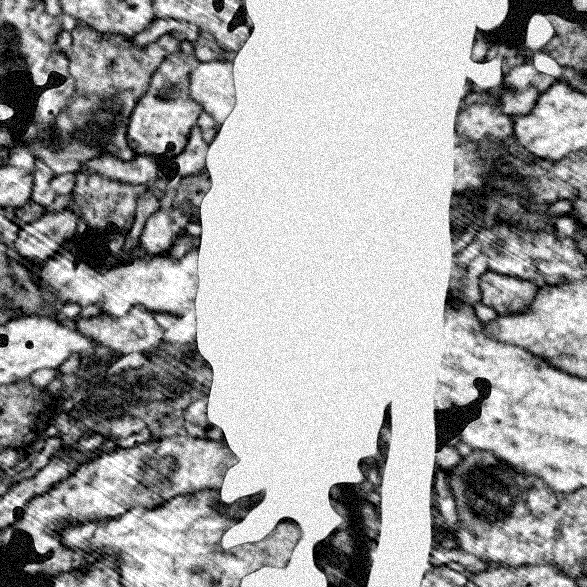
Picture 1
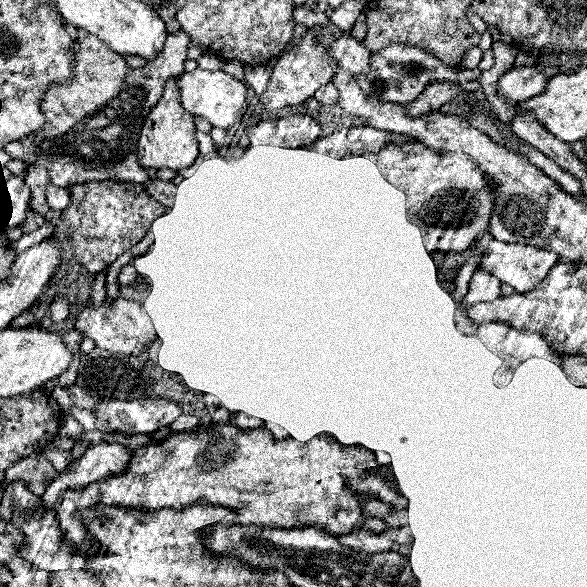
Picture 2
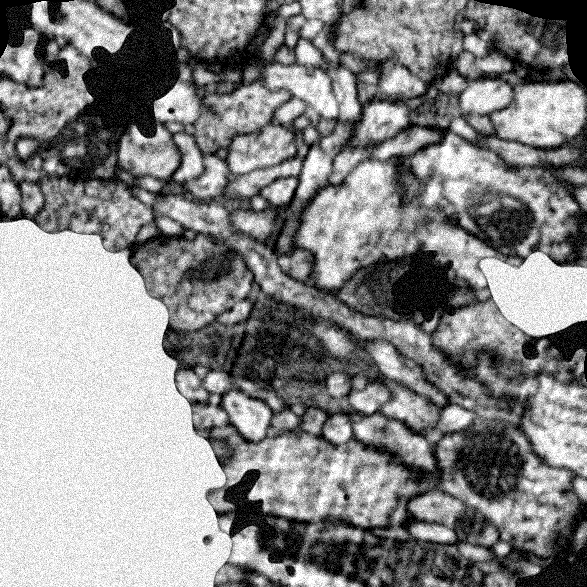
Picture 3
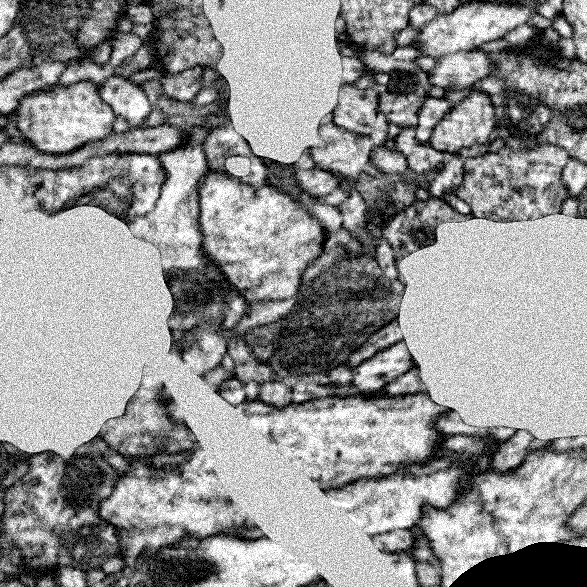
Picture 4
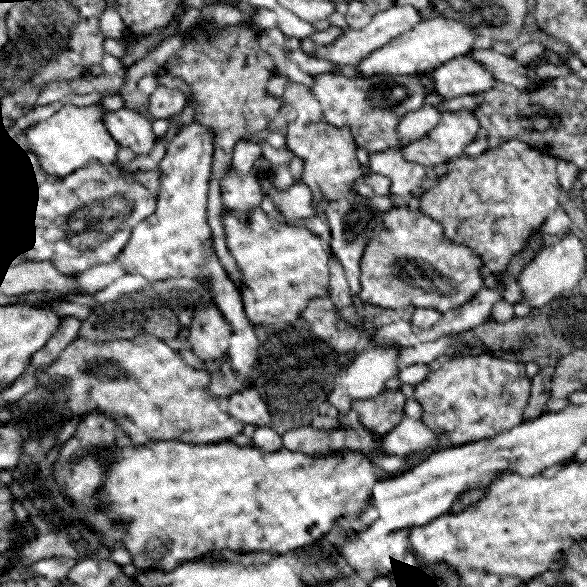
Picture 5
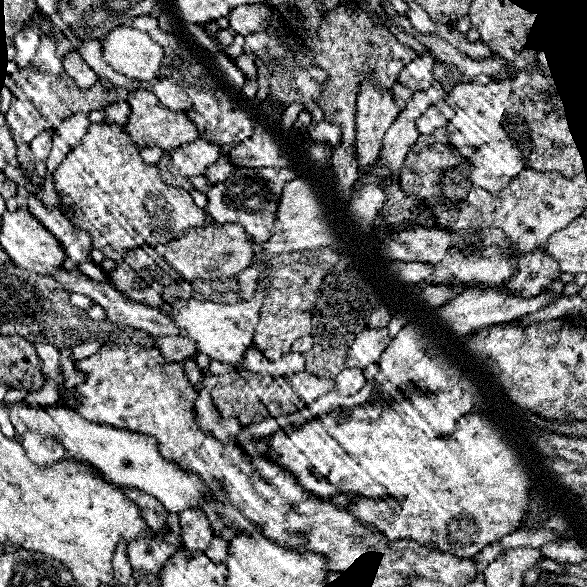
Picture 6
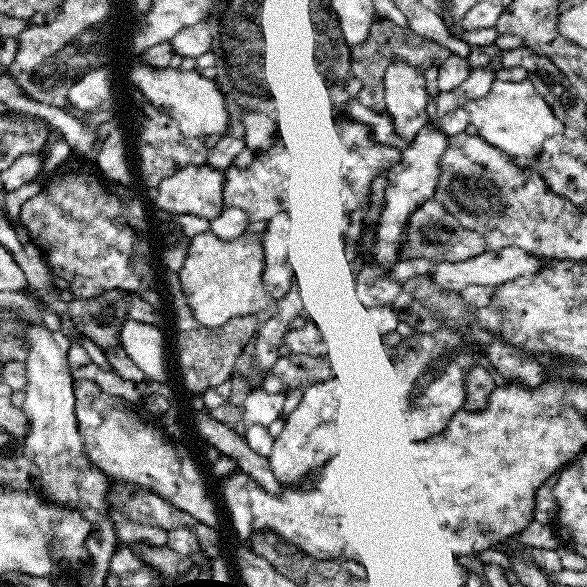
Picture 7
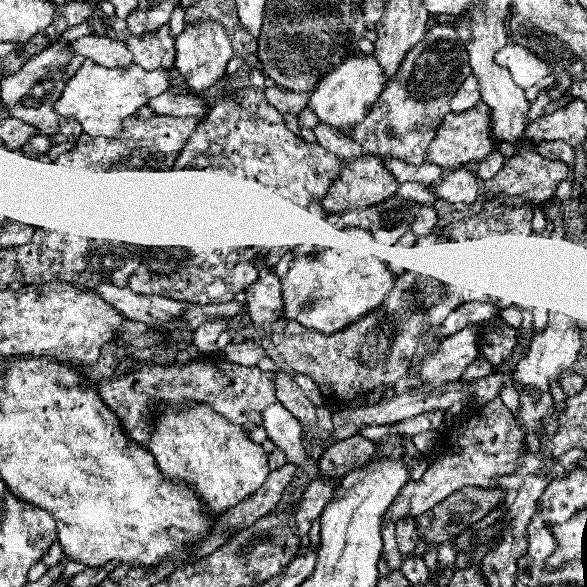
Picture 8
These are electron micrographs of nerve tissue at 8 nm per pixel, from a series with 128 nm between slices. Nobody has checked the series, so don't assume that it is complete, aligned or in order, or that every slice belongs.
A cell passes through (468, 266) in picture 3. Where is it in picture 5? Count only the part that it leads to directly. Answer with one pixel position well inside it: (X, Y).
(176, 242)

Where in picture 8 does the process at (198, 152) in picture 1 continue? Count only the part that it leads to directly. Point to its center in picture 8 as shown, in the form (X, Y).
(469, 96)

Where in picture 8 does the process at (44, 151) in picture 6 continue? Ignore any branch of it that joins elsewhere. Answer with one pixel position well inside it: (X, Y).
(570, 124)

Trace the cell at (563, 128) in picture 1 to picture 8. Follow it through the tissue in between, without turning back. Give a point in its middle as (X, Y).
(100, 98)

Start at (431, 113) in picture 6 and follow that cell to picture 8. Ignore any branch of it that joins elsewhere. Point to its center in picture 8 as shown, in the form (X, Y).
(167, 103)

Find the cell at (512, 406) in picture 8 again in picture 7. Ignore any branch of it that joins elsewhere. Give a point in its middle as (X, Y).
(77, 358)

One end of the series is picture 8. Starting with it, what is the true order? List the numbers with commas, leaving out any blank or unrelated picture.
8, 7, 6, 5, 4, 3, 2, 1

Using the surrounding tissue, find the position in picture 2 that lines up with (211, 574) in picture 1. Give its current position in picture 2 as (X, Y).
(214, 579)

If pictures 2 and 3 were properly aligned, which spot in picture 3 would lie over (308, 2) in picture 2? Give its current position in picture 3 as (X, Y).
(290, 8)

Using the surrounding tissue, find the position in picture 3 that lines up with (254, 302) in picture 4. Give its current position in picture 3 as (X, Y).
(336, 297)

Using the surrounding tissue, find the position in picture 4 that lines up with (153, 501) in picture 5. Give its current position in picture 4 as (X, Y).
(126, 513)

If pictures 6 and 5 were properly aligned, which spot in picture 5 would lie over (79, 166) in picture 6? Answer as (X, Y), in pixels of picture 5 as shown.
(528, 184)

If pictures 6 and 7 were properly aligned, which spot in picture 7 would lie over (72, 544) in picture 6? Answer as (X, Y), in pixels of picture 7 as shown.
(44, 573)

